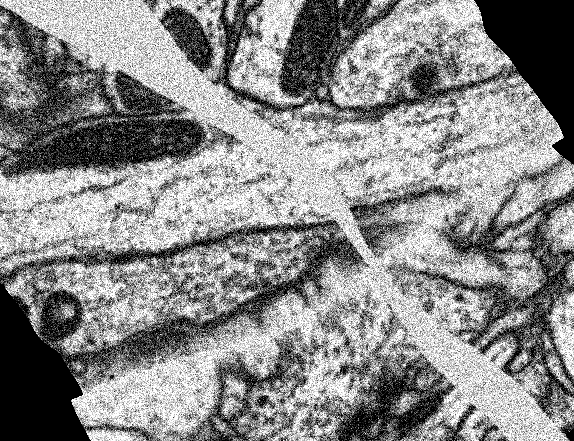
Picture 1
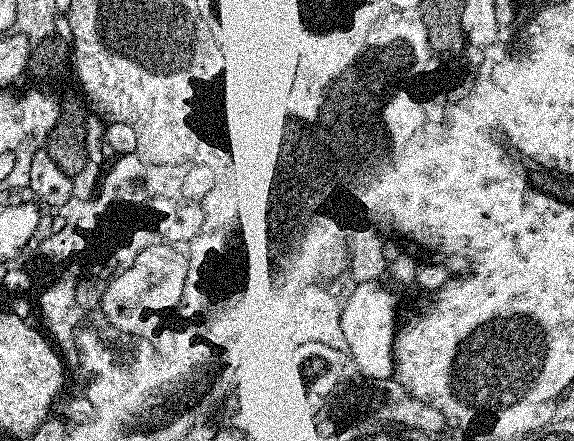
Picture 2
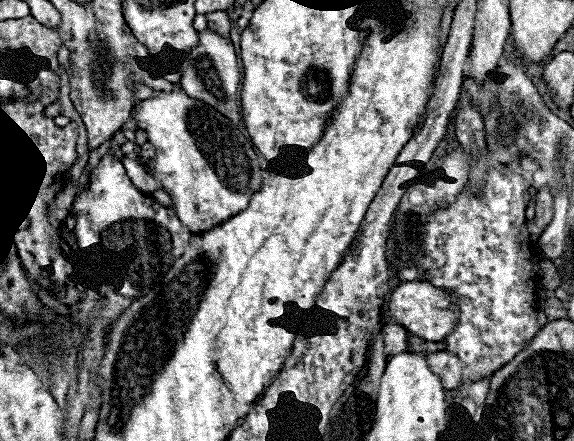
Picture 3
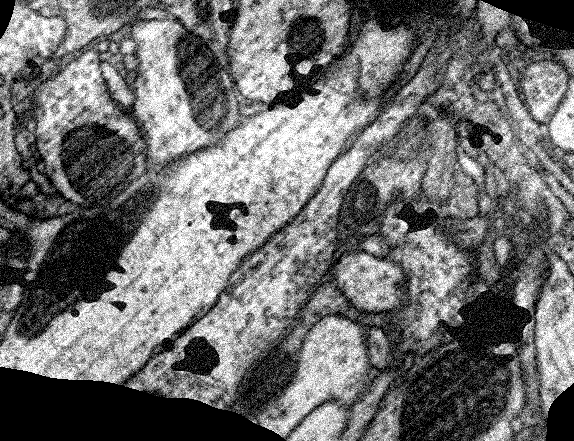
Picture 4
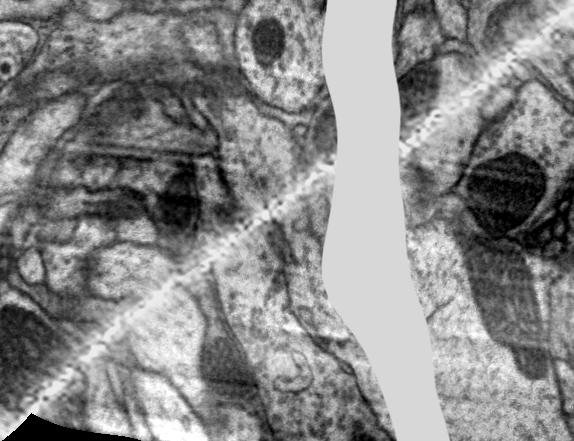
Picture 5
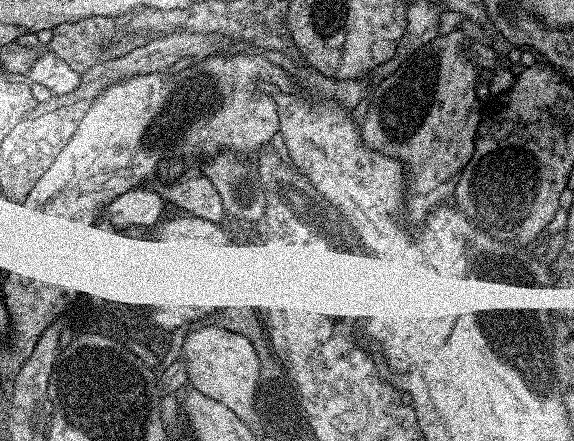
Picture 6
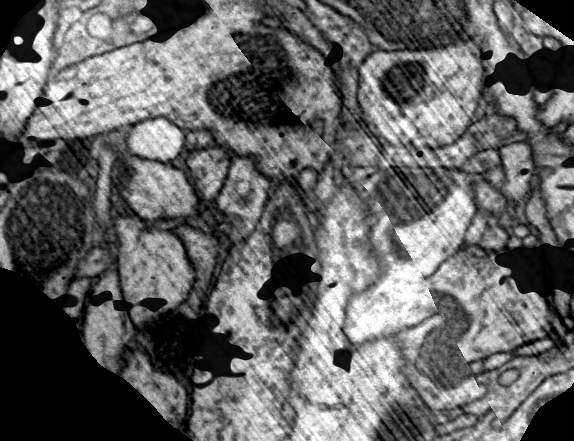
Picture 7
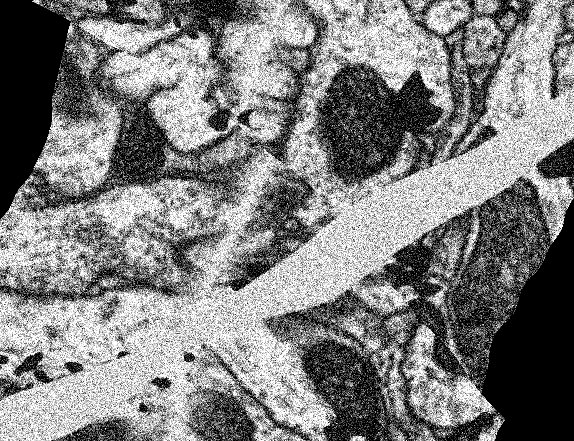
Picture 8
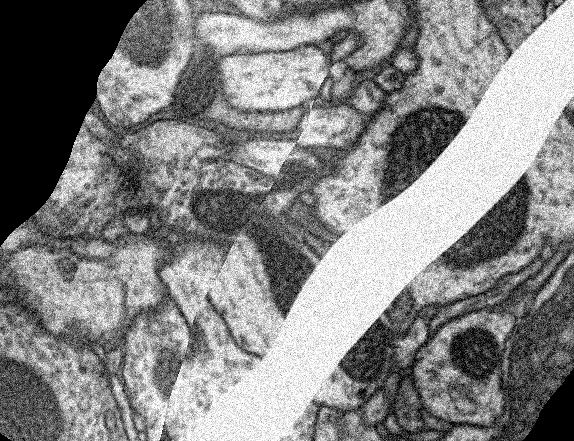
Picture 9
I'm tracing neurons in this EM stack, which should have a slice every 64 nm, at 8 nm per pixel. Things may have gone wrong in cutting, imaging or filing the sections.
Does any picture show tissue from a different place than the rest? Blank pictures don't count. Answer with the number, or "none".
2

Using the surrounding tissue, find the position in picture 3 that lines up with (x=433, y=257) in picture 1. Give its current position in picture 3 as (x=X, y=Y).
(x=464, y=158)

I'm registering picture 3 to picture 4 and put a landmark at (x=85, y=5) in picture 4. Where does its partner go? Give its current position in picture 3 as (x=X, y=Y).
(x=93, y=103)

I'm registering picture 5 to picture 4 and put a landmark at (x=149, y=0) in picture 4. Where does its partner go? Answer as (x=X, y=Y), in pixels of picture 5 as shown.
(x=475, y=31)

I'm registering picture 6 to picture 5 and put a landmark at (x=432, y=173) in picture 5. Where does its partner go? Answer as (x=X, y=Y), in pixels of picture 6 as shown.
(x=433, y=171)

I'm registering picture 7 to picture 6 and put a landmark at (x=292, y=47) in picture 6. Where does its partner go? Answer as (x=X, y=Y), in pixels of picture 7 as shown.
(x=355, y=83)

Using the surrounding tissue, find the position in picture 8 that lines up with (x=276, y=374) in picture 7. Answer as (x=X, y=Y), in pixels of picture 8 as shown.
(x=134, y=265)

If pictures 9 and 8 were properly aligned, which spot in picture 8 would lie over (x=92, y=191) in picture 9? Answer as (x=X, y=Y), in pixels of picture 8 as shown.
(x=56, y=258)

